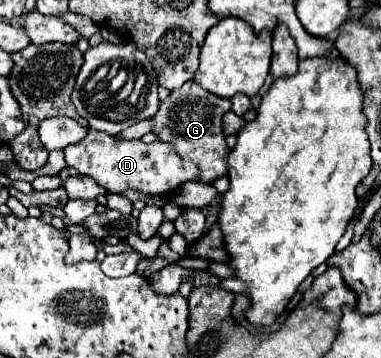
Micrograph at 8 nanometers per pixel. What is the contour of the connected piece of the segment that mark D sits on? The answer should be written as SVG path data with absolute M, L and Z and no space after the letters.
M90 130L82 142L66 148L64 154L66 154L66 164L70 168L94 178L108 192L118 192L118 194L132 188L144 194L168 196L174 190L178 190L184 182L198 180L198 168L190 160L182 160L174 152L174 148L162 142L144 144L140 140L116 140L114 136Z

